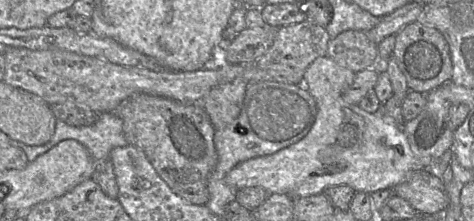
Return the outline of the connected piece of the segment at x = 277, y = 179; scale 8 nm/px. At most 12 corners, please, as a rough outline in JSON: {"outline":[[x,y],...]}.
{"outline":[[327,55],[303,86],[308,134],[226,175],[292,198],[372,194],[424,169],[403,128],[344,101]]}

